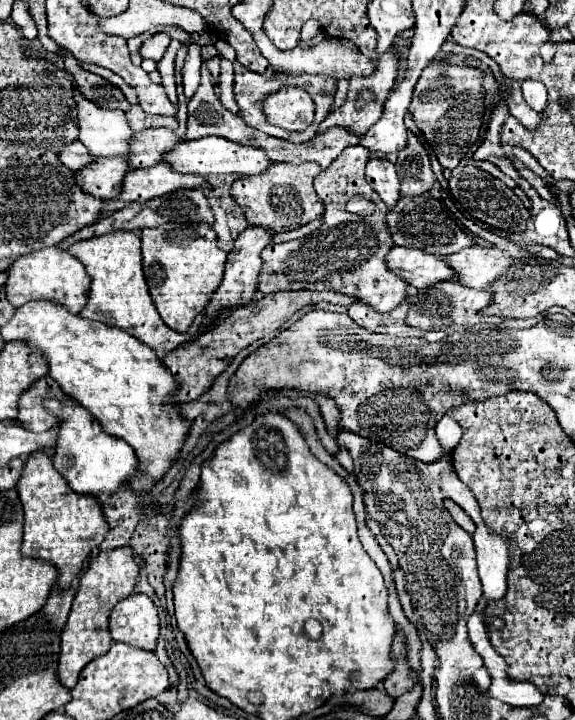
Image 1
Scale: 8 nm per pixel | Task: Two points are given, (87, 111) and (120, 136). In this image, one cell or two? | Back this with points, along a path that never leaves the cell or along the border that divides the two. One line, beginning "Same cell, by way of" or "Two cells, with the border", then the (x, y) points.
Same cell, by way of (101, 124)

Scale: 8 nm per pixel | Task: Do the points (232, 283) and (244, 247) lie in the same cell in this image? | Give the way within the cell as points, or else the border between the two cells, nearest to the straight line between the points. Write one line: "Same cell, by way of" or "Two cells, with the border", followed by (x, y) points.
Same cell, by way of (231, 282)

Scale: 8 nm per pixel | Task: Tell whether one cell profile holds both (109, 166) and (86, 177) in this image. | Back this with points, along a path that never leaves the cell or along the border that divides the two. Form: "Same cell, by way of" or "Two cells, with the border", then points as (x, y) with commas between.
Same cell, by way of (97, 175)

